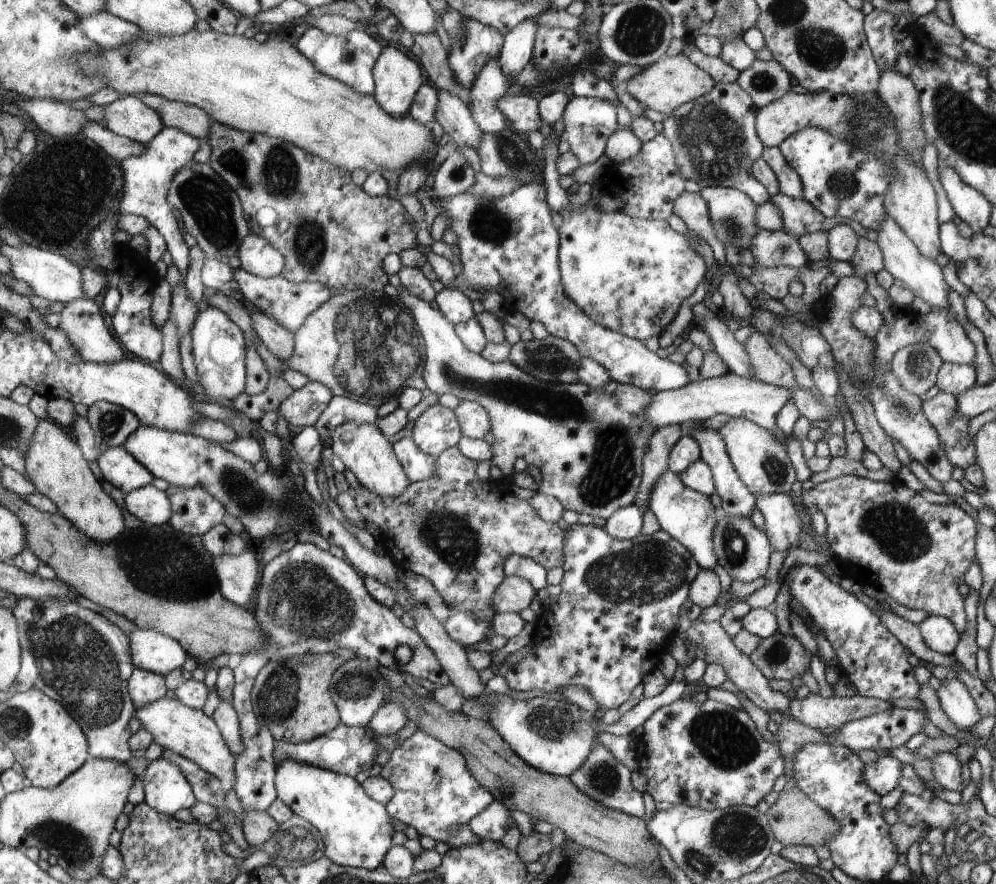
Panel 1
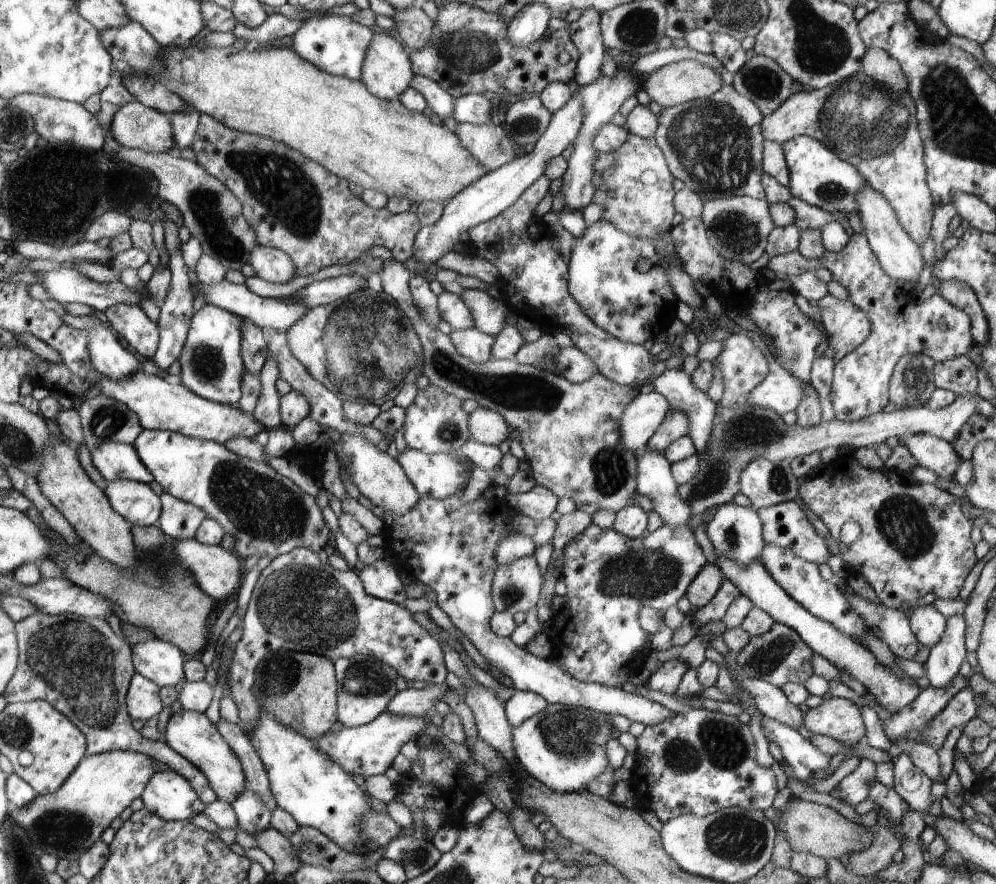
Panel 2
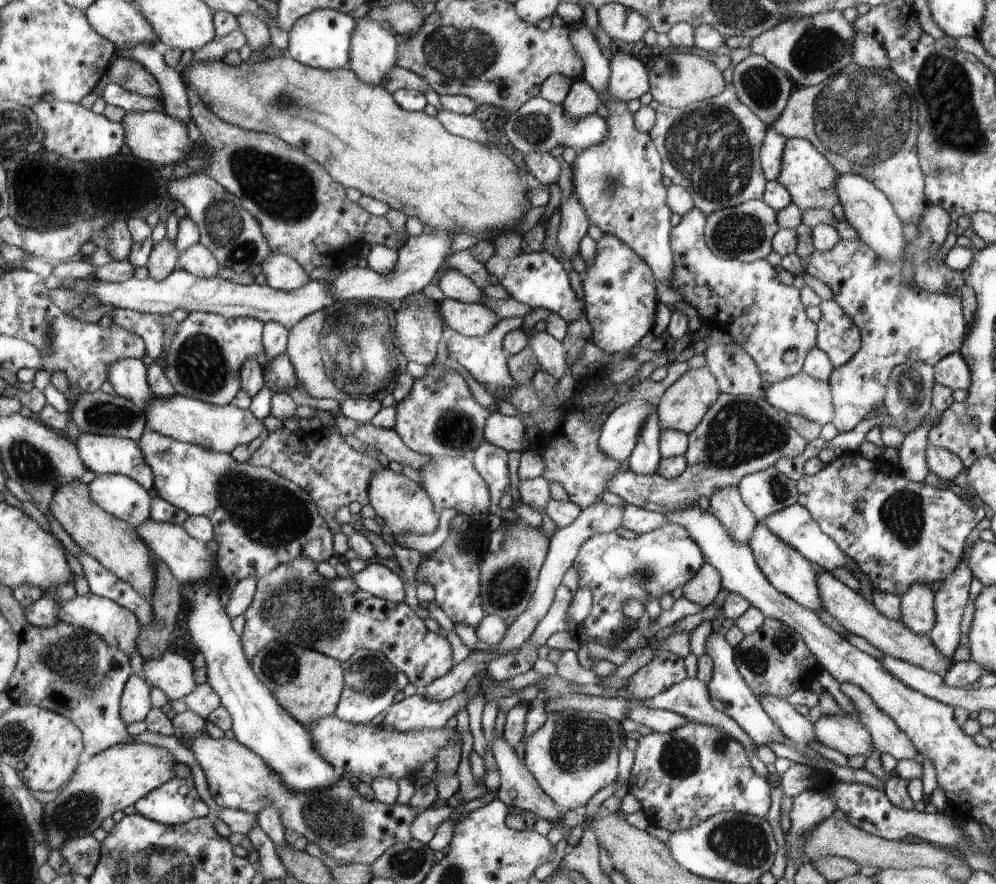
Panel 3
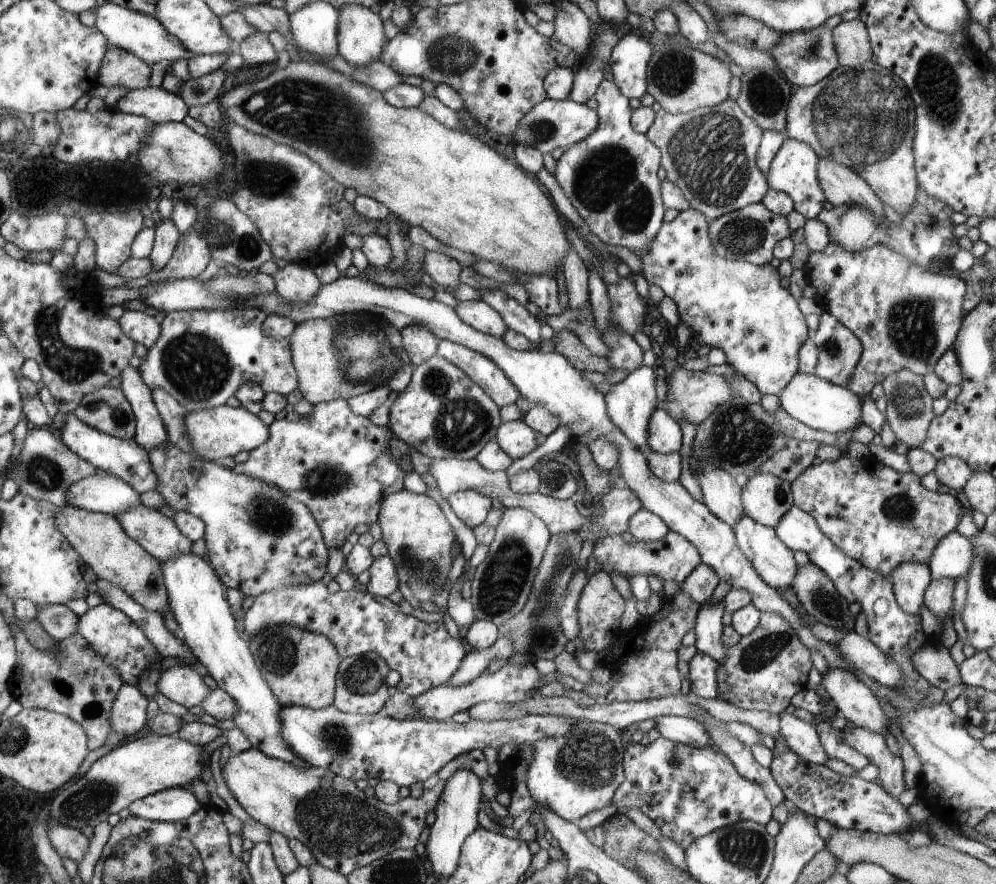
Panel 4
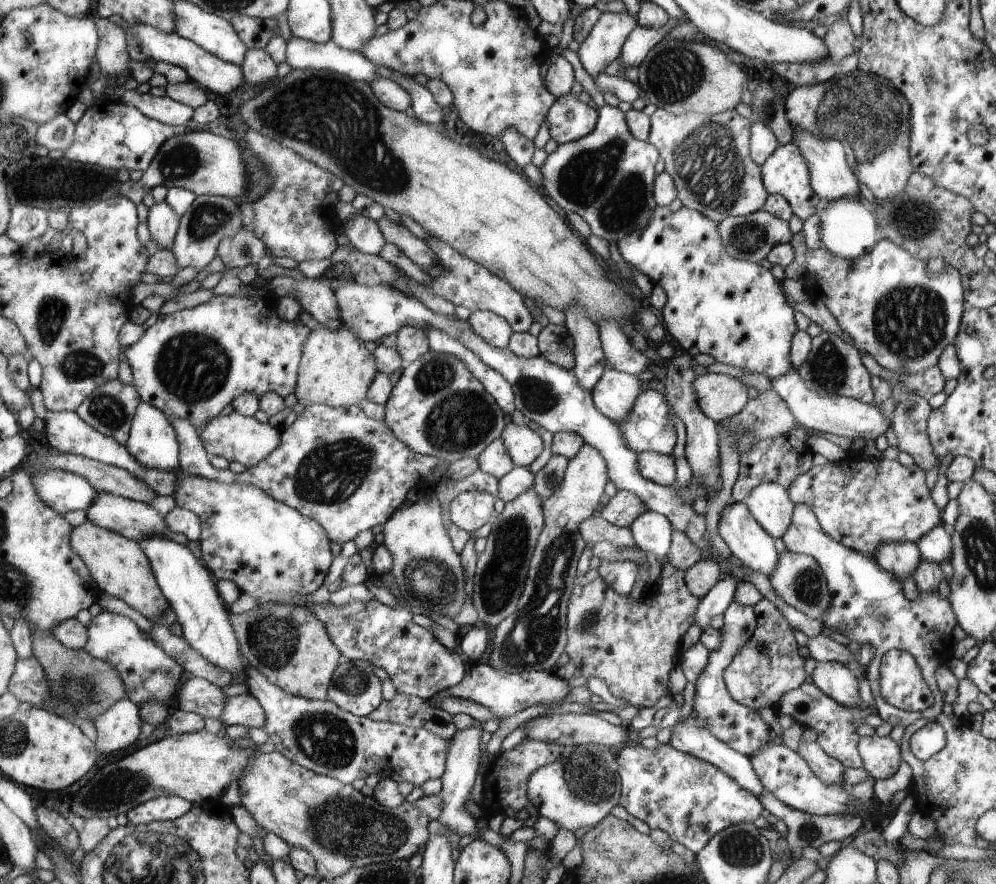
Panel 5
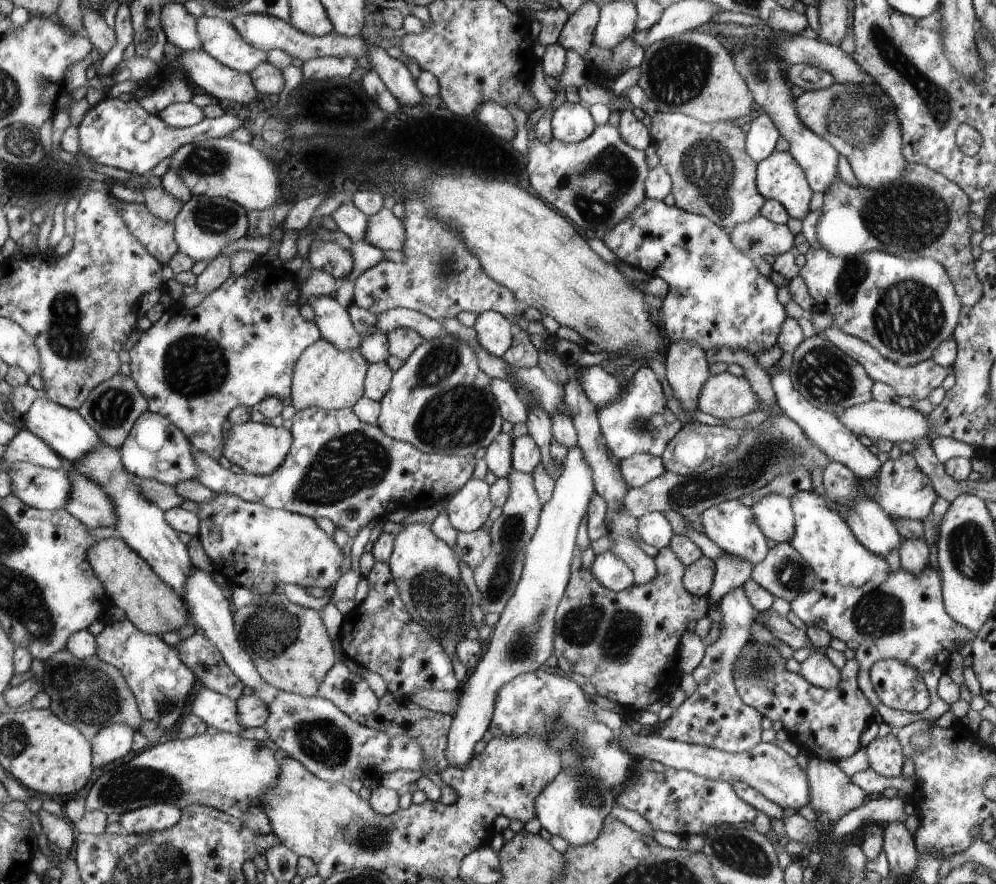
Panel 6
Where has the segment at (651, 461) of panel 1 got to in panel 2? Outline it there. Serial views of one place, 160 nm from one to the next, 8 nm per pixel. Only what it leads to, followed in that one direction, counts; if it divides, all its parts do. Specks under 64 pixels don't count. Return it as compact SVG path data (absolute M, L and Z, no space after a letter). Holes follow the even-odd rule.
M671 407L668 416L664 418L664 422L660 424L659 430L651 437L647 446L650 446L650 450L656 450L663 454L672 442L688 435L688 428L688 418L684 416L684 412Z

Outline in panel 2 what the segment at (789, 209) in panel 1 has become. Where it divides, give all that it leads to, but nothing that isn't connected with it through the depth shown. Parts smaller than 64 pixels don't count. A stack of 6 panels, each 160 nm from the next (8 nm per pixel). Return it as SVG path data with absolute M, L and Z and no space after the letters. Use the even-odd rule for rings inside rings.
M795 197L790 198L787 204L794 210L793 225L801 232L812 229L822 230L833 221L840 222L844 229L851 231L848 217L845 213L826 212Z

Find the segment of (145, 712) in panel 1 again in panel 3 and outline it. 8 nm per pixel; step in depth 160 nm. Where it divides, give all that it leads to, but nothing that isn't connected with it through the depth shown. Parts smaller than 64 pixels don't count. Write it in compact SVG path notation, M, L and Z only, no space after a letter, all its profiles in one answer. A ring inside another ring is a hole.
M198 736L182 744L195 754L208 783L210 794L218 806L236 809L257 816L260 811L273 807L280 815L285 829L305 836L317 844L339 865L360 863L370 866L386 854L396 843L413 839L411 826L418 814L406 804L382 804L362 797L343 775L339 783L316 792L298 792L288 788L281 776L275 773L263 757L234 739L212 740L210 736Z

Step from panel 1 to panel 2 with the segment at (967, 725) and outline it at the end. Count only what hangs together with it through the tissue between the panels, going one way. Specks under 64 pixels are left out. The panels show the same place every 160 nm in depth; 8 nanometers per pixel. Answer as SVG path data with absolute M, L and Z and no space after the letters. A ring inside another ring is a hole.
M963 614L950 616L946 620L946 632L938 644L930 649L926 663L926 677L932 688L946 688L959 674L962 663L966 660L965 646L966 622Z

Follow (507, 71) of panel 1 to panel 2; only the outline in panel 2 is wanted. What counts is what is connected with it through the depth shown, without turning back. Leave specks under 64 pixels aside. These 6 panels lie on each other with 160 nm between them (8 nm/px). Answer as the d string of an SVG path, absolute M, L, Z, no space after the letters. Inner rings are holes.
M528 4L507 24L507 37L518 48L526 48L532 45L532 42L548 35L551 18L552 11L544 4Z

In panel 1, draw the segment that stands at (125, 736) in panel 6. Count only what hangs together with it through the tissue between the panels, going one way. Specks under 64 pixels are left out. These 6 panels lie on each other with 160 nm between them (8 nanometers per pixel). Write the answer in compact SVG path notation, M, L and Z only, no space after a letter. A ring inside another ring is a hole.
M135 667L130 678L130 695L136 709L148 706L166 696L166 684L160 674Z

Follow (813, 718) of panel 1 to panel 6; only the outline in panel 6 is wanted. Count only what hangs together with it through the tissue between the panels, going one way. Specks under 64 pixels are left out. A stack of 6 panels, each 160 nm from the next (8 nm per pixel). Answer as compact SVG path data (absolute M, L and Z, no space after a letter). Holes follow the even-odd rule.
M894 732L876 737L865 746L865 751L871 769L876 774L885 777L899 777L902 774L902 766L906 758L903 746Z

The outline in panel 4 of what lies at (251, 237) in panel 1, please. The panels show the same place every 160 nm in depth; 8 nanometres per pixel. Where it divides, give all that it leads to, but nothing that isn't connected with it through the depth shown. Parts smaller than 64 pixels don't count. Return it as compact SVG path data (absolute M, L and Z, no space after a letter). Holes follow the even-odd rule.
M289 263L273 275L275 292L287 301L304 303L314 298L323 285L314 275L313 267Z

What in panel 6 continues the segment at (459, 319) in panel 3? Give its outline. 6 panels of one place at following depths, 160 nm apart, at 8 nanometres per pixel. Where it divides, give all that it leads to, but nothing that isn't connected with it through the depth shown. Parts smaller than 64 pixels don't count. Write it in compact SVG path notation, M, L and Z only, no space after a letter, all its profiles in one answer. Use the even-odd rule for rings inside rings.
M494 311L478 314L473 329L480 346L495 357L501 357L510 348L515 331L504 314Z

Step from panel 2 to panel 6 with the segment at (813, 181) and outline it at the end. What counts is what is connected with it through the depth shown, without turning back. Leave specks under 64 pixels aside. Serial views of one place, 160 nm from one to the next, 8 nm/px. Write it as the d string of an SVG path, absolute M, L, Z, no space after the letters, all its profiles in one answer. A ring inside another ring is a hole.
M775 150L768 158L757 163L755 183L757 191L766 200L778 201L793 219L801 221L811 211L809 202L814 192L806 180L804 171L789 151L782 152Z

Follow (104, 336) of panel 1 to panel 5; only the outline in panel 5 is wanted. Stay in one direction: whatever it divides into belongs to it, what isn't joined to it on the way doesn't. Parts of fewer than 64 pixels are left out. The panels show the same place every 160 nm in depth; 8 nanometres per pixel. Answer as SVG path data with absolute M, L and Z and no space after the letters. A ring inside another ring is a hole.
M141 400L141 403L137 406L131 422L129 437L124 446L130 450L130 454L132 454L140 464L148 468L178 472L179 444L176 431L172 426L170 418L151 404Z

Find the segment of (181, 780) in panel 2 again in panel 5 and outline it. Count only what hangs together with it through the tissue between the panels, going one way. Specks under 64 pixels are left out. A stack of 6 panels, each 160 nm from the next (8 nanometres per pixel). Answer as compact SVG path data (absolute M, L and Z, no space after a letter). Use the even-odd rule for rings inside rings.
M168 795L150 799L126 813L131 825L148 827L154 822L173 821L184 816L194 805L182 797Z

